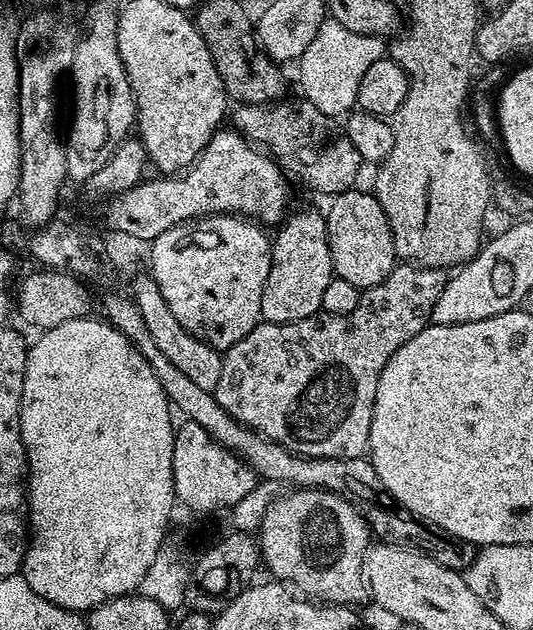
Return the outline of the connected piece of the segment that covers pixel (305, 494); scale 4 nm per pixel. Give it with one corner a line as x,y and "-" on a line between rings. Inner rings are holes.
294,487
286,492
290,493
275,496
264,511
256,533
260,557
265,568
270,568
271,578
318,603
354,607
357,601
367,600
364,566
372,534
366,518
347,498
330,489

